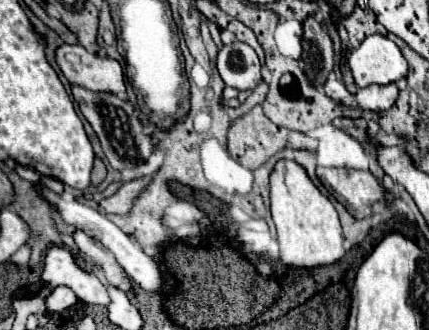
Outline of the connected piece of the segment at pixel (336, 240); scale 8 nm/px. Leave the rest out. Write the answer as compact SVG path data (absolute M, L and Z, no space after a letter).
M278 161L270 177L270 209L278 229L280 259L292 269L314 269L342 261L342 227L334 205L308 179L306 171L294 161Z

